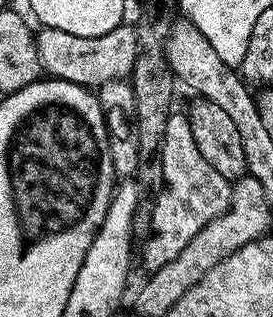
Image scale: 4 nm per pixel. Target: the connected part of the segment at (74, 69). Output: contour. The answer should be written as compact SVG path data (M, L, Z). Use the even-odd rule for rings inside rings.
M124 22L105 35L96 37L75 36L43 27L37 31L35 40L40 69L45 75L89 88L99 88L115 78L127 79L140 50L135 27Z

